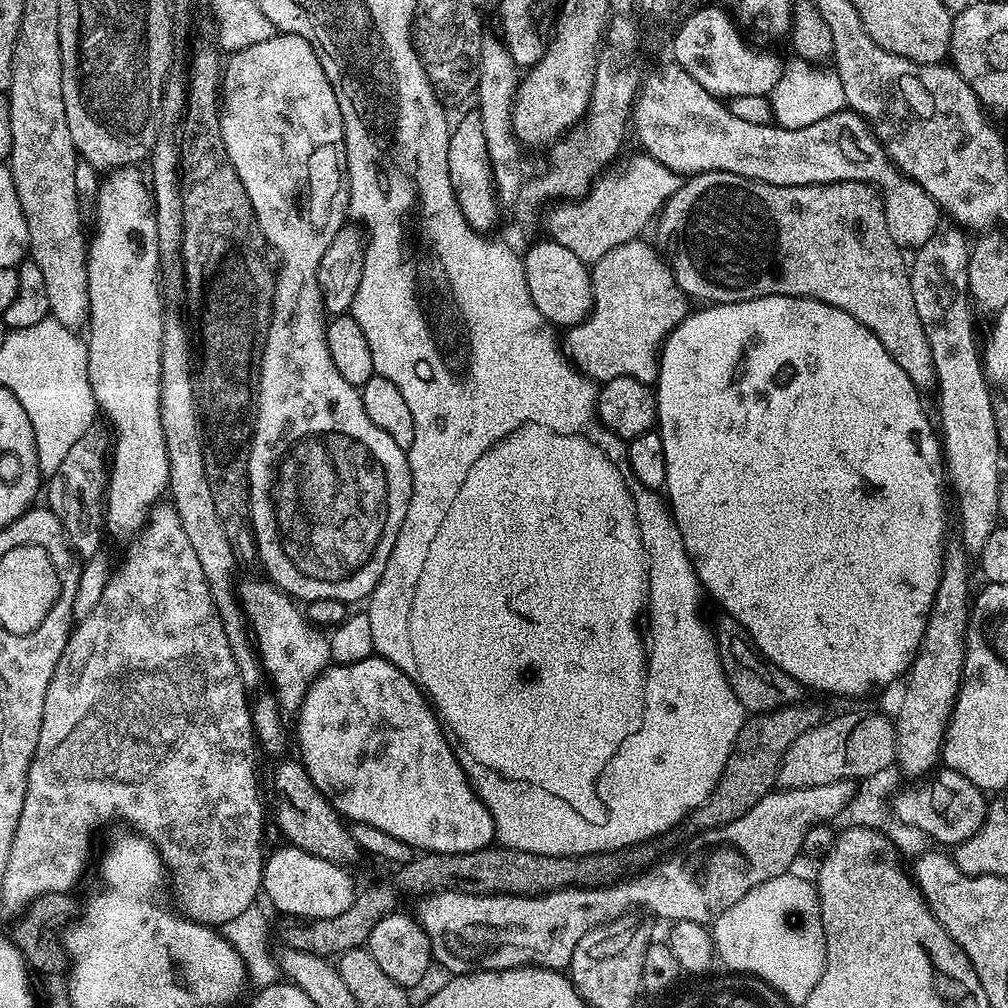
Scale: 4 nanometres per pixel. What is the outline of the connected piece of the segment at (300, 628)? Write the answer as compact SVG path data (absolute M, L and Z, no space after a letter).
M243 580L238 584L238 601L250 629L259 663L263 671L264 668L268 671L276 687L276 696L281 704L279 707L299 709L311 685L319 679L332 660L329 637L309 622L301 605L271 580Z

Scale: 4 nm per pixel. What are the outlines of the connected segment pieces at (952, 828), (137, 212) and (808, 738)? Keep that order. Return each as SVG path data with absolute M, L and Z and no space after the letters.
M941 767L935 774L912 782L909 788L901 787L891 797L890 812L902 824L909 824L924 832L929 841L937 840L937 845L955 846L966 838L976 835L976 831L984 824L984 816L988 812L989 801L984 800L985 793L970 778Z
M136 166L119 169L105 177L99 192L96 193L94 209L96 208L96 237L91 237L86 254L88 262L88 322L86 325L86 343L88 345L88 377L92 393L96 399L96 407L106 419L112 423L116 431L115 442L110 448L110 471L107 473L106 489L106 528L116 536L135 537L148 524L150 513L157 507L160 495L165 495L168 486L168 455L166 454L166 438L162 428L162 414L160 413L160 387L162 386L162 338L164 337L164 304L160 301L160 263L162 257L158 250L158 230L156 229L156 209L152 206L152 194L149 185L140 177L141 169Z
M848 712L845 716L836 716L816 728L806 730L802 738L798 738L786 750L786 754L780 763L781 789L805 788L806 786L826 786L826 782L838 782L850 780L860 782L865 777L878 773L887 767L895 765L896 761L896 726L891 719L888 720L880 712Z

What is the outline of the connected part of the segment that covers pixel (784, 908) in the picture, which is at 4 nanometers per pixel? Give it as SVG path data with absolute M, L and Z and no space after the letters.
M795 872L784 873L779 875L778 878L770 879L769 882L762 883L761 886L756 886L754 890L750 890L750 892L744 895L738 903L735 903L732 907L728 907L720 916L716 917L710 931L713 944L716 947L717 957L719 961L721 959L727 965L725 967L729 971L756 976L773 986L774 989L787 999L790 1005L802 1006L805 1001L808 1000L810 993L817 986L825 970L825 931L822 930L820 900L817 898L815 883L811 879L806 880L794 873Z

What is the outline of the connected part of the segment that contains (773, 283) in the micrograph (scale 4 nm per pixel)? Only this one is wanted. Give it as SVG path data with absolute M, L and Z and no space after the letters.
M697 172L689 175L681 183L679 190L666 201L655 221L655 228L655 247L662 250L678 286L684 291L684 295L693 301L704 300L700 302L707 302L709 305L737 304L763 296L800 296L804 300L821 300L823 304L829 304L838 310L846 310L846 314L850 314L850 318L858 318L858 322L865 324L876 335L878 342L882 342L882 346L886 346L890 358L894 358L894 362L898 362L898 366L902 366L902 370L906 370L910 382L914 382L916 388L927 390L927 388L935 389L937 387L930 342L926 342L926 334L922 330L922 318L918 318L918 310L914 306L914 290L910 290L910 278L908 277L910 268L906 263L905 253L894 242L894 238L890 238L890 226L886 226L884 201L881 193L873 185L866 184L863 180L839 180L833 184L774 186L761 180L751 180L745 176L739 176L733 172Z

